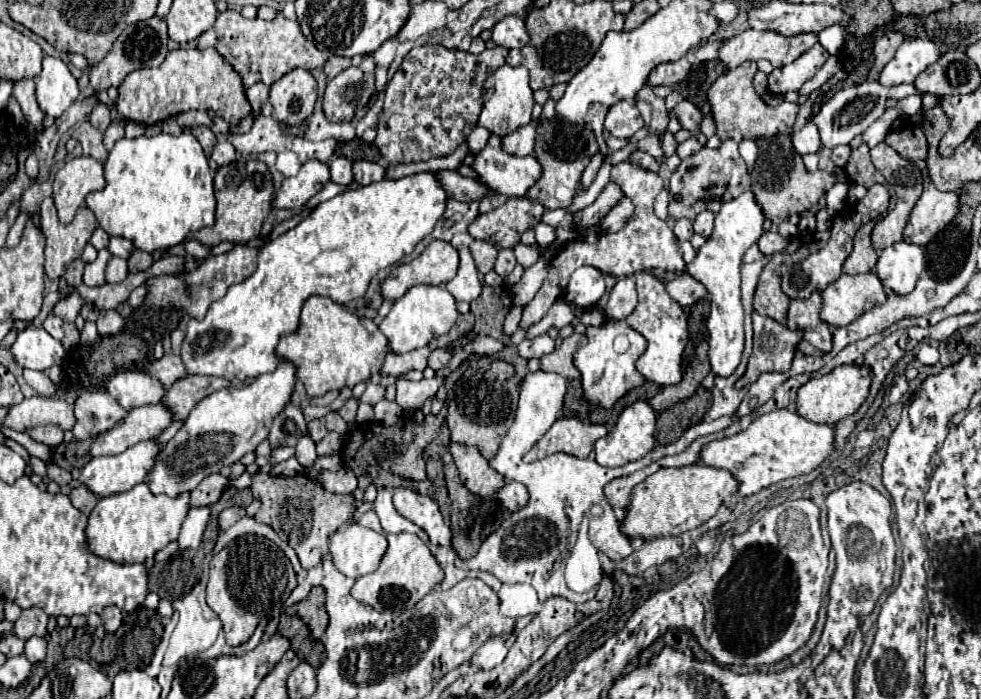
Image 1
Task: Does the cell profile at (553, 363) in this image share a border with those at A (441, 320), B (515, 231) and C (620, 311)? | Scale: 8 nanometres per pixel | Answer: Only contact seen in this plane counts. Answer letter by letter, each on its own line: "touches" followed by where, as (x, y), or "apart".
A: apart
B: apart
C: apart

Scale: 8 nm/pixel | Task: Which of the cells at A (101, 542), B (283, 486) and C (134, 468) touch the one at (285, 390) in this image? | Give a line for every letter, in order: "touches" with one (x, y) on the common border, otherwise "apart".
A: touches (163, 493)
B: apart
C: touches (154, 463)

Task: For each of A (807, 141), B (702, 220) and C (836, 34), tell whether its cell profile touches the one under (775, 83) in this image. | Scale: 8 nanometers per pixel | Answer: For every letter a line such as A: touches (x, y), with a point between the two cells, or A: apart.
A: apart
B: apart
C: touches (824, 48)

